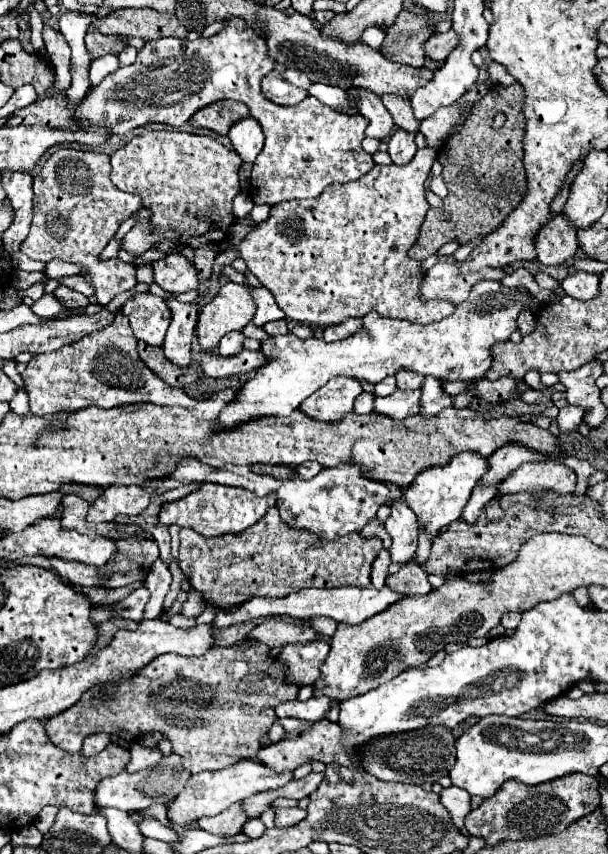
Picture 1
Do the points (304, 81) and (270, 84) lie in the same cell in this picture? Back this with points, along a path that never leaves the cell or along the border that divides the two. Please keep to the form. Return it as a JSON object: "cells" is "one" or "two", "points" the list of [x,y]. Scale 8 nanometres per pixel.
{"cells":"two","points":[[281,70],[284,78],[290,84],[308,92]]}

